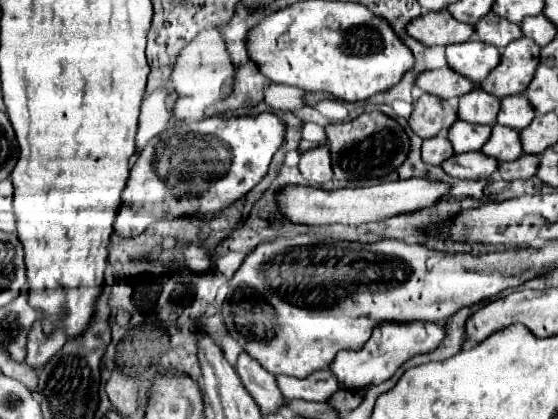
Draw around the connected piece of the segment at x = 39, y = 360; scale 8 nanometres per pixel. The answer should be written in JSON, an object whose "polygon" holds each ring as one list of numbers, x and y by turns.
{"polygon":[[37,322,33,326,33,332,29,334,25,362,33,370,39,370,39,368,43,368,59,352,59,348,65,342,67,340,65,340,65,336,61,336,61,332,53,332,53,336,45,336,43,330,41,330,41,322]]}

